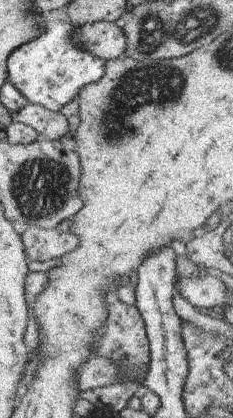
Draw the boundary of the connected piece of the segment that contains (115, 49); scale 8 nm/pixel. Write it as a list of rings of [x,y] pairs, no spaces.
[[[114,22],[78,24],[78,29],[74,29],[73,38],[80,49],[104,61],[124,56],[126,51],[126,35]]]

